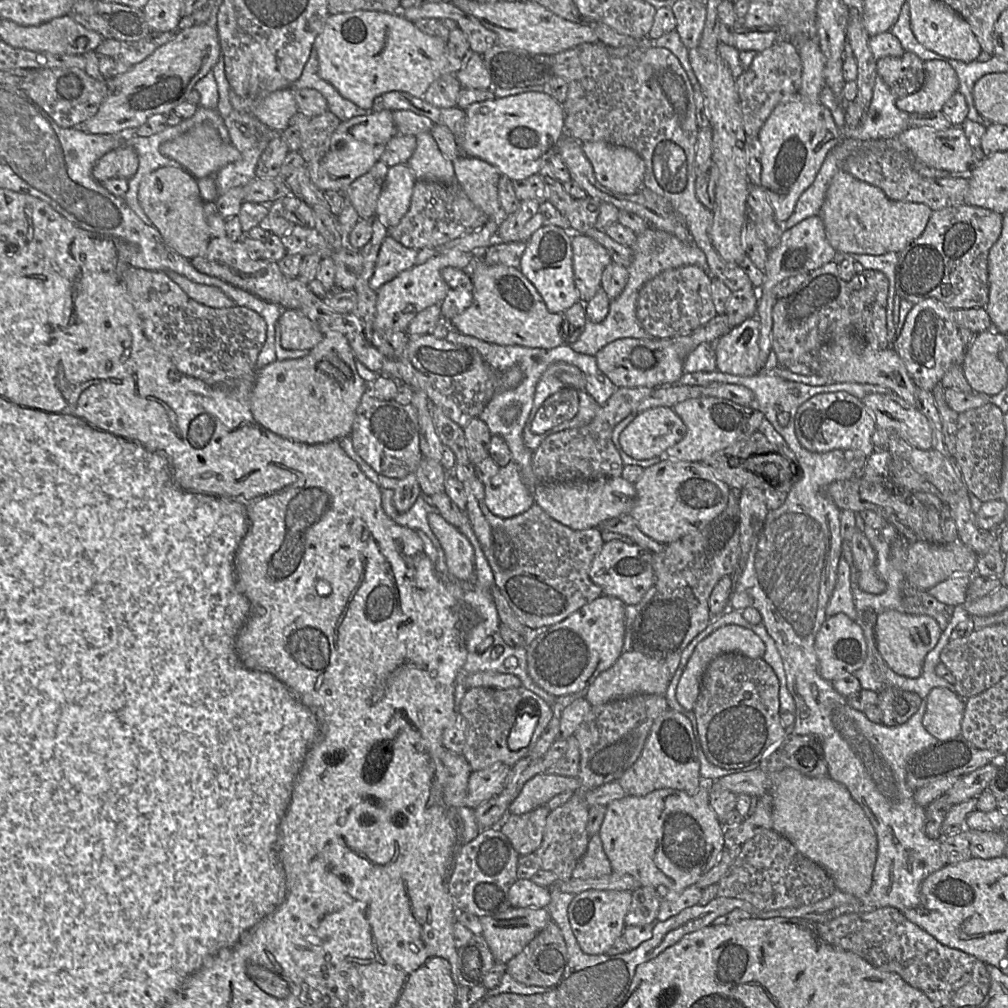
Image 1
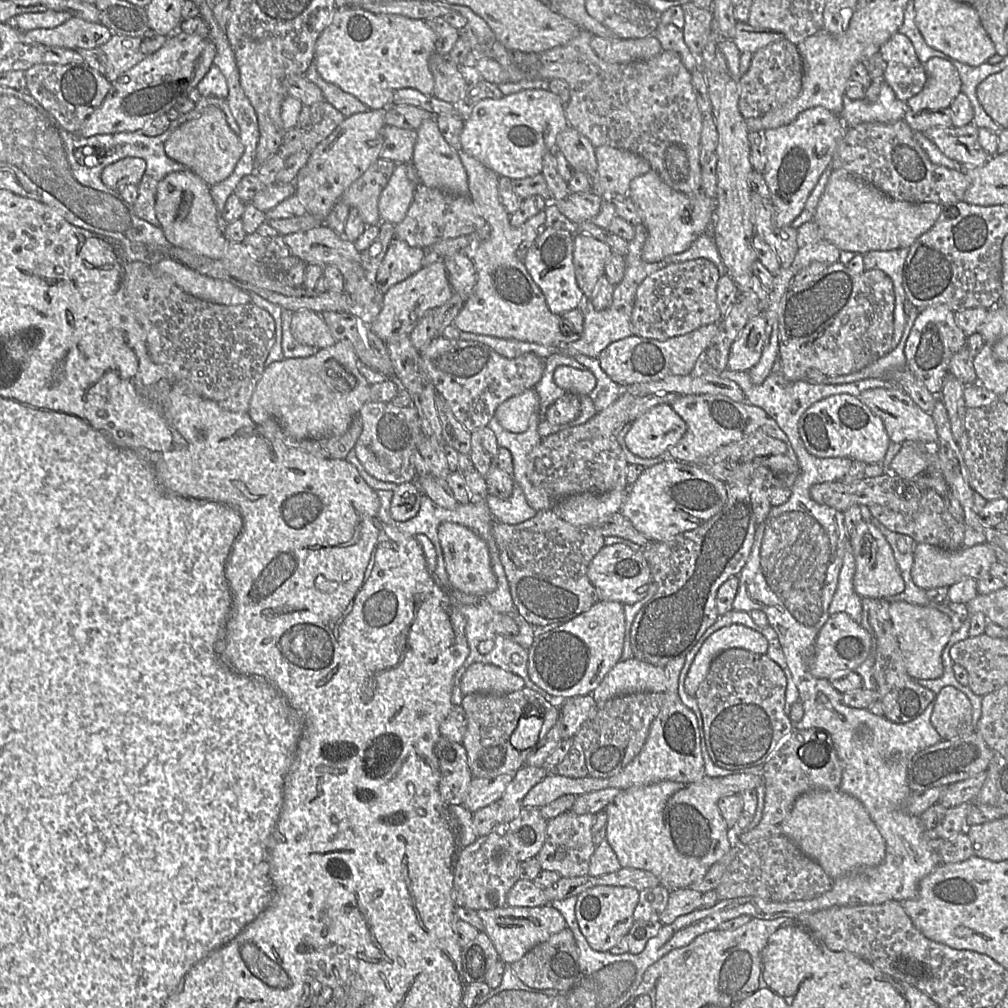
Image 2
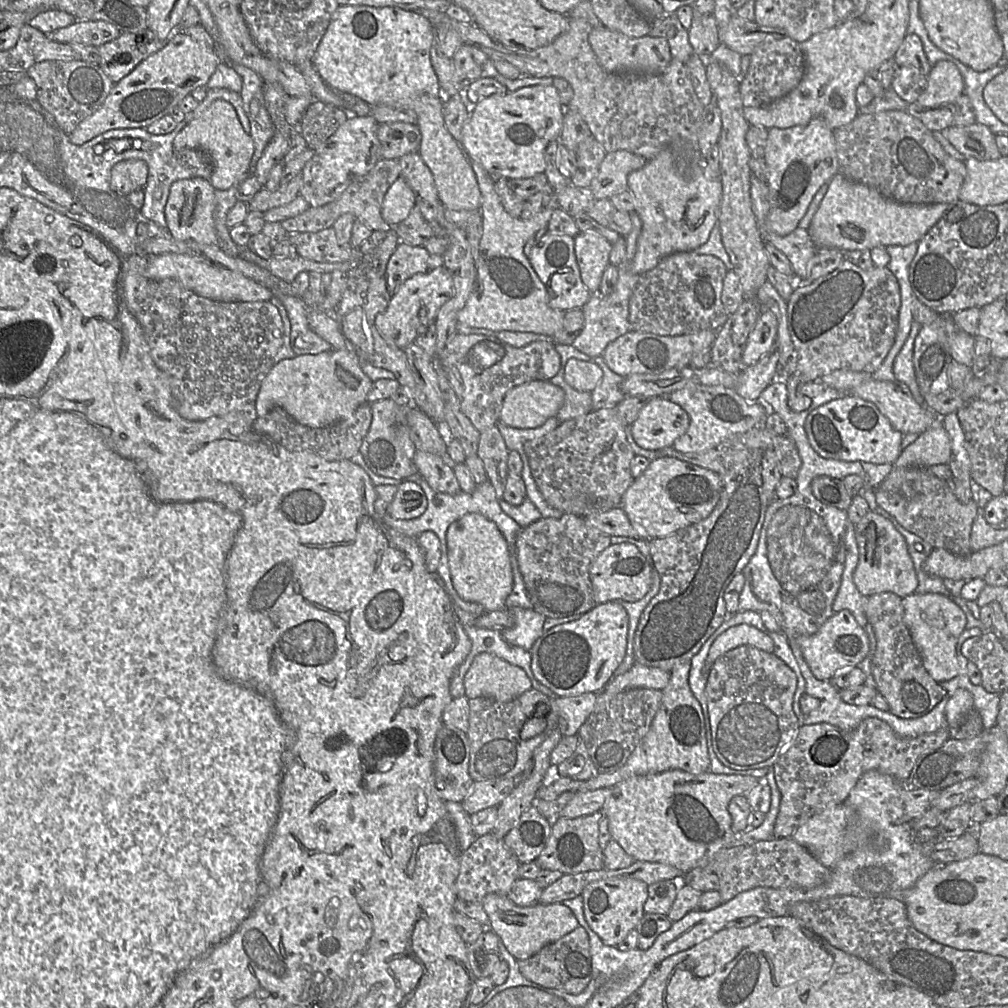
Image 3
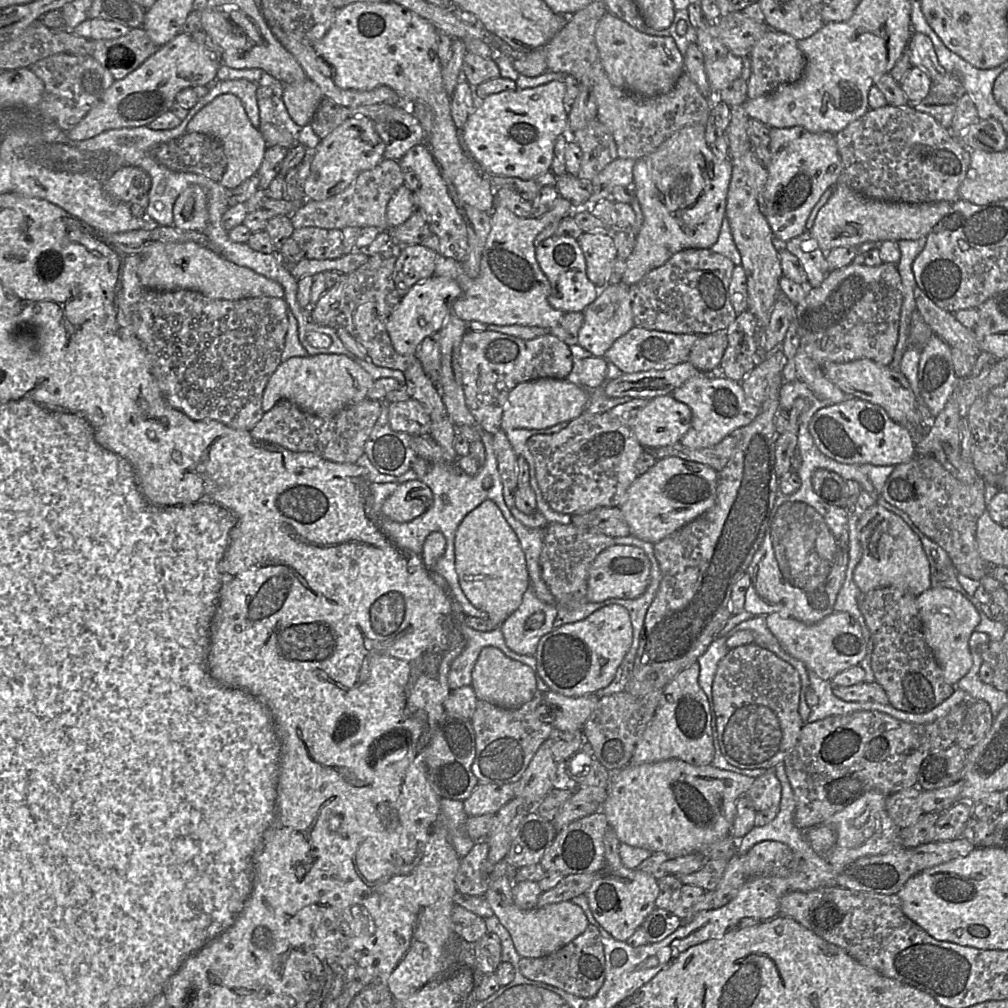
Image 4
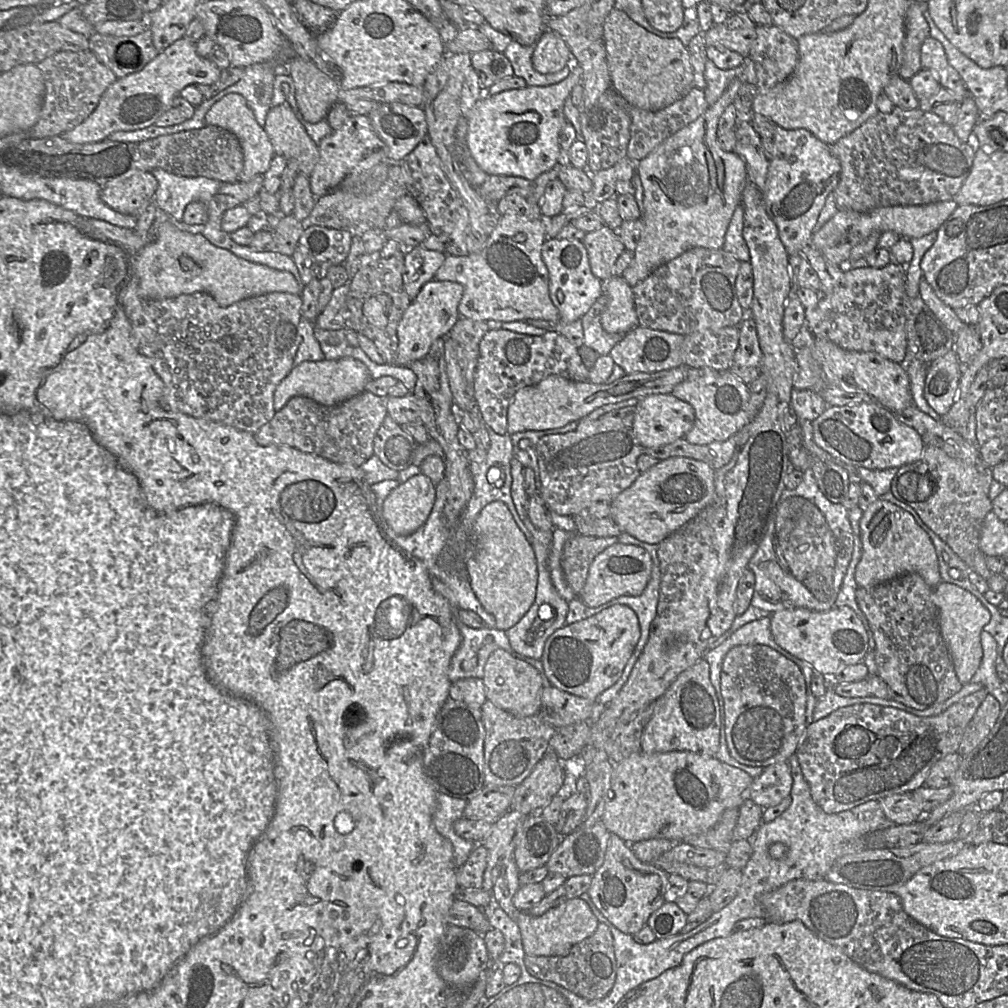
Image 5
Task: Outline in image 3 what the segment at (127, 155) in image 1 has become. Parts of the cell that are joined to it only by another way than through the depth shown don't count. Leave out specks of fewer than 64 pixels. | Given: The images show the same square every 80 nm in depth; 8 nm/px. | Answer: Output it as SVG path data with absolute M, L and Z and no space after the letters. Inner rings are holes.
M124 160L116 163L110 174L110 187L127 196L133 191L143 190L148 176L148 167L143 160Z

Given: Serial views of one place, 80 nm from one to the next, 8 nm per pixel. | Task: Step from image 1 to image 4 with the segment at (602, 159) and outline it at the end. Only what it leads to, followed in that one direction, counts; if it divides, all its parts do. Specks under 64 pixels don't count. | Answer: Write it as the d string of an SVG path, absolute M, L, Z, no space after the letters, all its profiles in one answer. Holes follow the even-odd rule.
M616 158L609 163L593 180L590 204L610 199L616 186L629 186L633 181L633 167L637 160L631 158Z

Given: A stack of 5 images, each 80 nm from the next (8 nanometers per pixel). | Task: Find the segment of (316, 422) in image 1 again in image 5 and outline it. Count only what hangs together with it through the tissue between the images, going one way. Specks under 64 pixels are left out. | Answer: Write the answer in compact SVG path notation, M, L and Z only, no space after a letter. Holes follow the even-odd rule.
M346 357L337 360L323 359L320 361L305 361L293 367L291 372L278 384L273 397L276 411L282 409L287 402L295 396L308 397L324 406L337 405L365 390L367 383L372 380L368 369L363 363L354 358Z

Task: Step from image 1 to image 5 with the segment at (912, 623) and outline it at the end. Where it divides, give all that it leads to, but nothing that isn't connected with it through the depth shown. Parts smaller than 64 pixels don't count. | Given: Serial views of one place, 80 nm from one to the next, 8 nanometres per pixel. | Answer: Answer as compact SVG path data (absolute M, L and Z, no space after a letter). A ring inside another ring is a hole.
M940 582L933 588L933 602L938 610L941 636L952 659L959 681L965 685L978 670L983 657L981 633L991 619L990 611L971 592L955 584Z

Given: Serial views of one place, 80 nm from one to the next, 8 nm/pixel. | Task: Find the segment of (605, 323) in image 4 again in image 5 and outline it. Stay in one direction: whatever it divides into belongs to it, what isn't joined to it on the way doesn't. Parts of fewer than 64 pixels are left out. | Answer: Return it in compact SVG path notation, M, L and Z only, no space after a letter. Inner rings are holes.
M603 293L582 316L583 345L592 348L599 355L608 355L623 335L606 332L601 325L601 315L607 305L607 297Z

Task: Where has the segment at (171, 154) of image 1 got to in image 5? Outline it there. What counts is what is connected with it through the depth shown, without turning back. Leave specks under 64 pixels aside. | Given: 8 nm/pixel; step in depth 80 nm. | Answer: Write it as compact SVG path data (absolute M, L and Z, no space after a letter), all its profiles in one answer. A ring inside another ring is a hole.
M237 93L227 94L218 100L206 113L205 122L233 133L239 140L244 155L244 167L238 181L247 182L256 175L263 175L270 167L275 155L272 143L264 128L256 121L255 116L244 97Z

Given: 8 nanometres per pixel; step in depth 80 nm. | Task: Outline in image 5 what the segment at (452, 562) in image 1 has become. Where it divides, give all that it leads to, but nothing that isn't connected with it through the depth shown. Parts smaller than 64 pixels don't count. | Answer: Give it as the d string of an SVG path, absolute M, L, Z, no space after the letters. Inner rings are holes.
M501 501L483 507L472 522L473 553L465 564L465 576L486 612L493 615L496 628L508 630L534 604L538 565L531 543L518 527L512 513Z

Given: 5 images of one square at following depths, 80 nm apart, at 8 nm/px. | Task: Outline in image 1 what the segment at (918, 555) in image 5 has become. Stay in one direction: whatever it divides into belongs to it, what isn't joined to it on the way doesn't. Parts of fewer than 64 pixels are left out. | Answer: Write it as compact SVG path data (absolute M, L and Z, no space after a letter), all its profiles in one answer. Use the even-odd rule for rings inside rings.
M857 529L849 542L859 588L870 594L885 592L887 584L877 570L877 554L869 539Z

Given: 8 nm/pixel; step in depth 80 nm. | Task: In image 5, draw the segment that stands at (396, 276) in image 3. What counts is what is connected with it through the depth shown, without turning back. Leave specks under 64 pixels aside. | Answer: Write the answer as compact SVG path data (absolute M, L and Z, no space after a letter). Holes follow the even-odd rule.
M417 245L410 248L404 257L403 284L406 293L413 300L421 288L435 277L446 254Z

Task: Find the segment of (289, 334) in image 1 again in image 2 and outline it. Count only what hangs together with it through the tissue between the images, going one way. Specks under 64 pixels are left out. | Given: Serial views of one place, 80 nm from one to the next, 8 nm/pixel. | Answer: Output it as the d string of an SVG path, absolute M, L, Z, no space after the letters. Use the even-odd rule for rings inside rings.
M310 310L293 313L291 332L300 344L314 346L319 350L333 346L337 342L322 315Z

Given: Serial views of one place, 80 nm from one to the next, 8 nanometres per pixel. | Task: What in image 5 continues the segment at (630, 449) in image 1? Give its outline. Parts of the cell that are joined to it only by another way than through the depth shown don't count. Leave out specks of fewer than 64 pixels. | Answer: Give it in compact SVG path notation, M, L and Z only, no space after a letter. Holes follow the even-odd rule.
M653 394L641 398L635 407L632 430L639 443L645 448L655 448L683 438L692 428L694 409L688 402L670 394Z

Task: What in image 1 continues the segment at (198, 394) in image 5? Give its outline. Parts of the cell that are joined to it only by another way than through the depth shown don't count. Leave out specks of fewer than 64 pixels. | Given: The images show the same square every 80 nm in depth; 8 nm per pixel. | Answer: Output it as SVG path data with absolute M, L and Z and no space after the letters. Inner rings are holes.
M128 266L124 271L123 281L131 303L133 304L142 322L142 328L145 336L161 354L169 357L180 373L199 379L209 385L218 385L225 381L235 381L238 379L248 379L249 381L253 381L253 383L255 382L257 372L260 370L256 367L258 356L267 338L267 324L263 317L261 317L257 312L237 305L228 308L211 308L200 304L189 298L187 294L174 281L172 281L165 272L148 271Z

